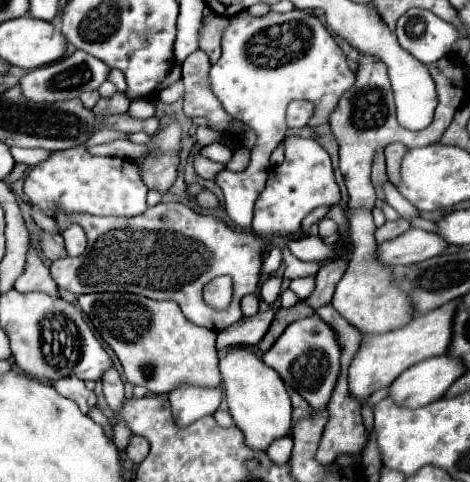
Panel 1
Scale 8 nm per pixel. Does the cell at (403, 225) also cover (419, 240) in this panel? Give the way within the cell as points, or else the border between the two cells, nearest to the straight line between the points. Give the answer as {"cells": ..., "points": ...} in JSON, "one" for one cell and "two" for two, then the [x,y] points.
{"cells":"two","points":[[378,245],[383,244],[388,240],[393,240],[398,236],[401,236],[404,232],[407,232],[411,227]]}

